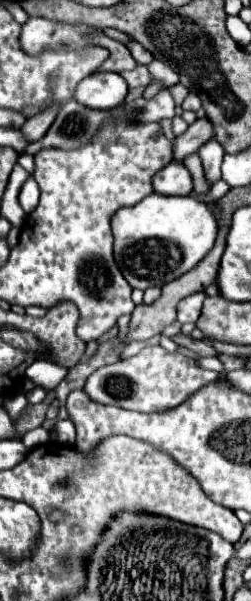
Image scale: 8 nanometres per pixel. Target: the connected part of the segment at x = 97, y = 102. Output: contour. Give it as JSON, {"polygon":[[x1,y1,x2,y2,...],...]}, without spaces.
{"polygon":[[92,73,78,83,74,91,74,101,88,109,108,111,120,105,126,93,128,85,118,73]]}

